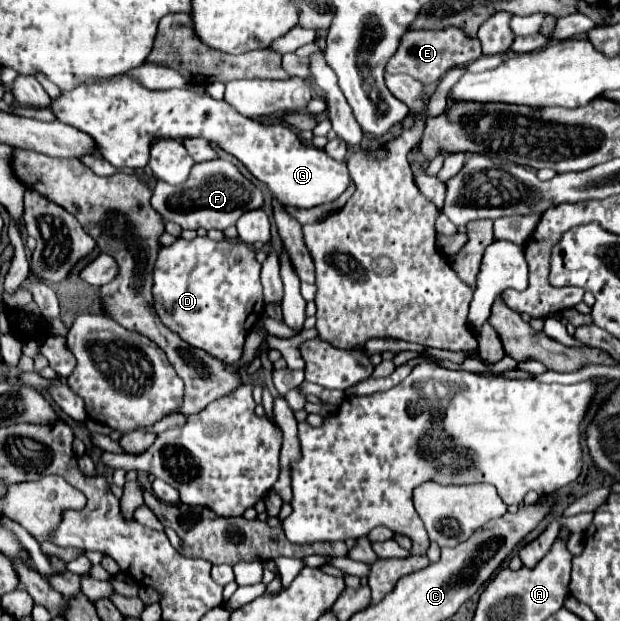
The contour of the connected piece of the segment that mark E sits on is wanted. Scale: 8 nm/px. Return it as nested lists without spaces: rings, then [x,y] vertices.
[[[448,26],[442,30],[410,30],[402,38],[402,44],[394,58],[390,58],[386,72],[388,74],[410,74],[412,78],[420,80],[422,84],[436,84],[440,78],[458,66],[466,66],[482,56],[482,48],[478,38],[470,38],[464,34],[462,28]]]

